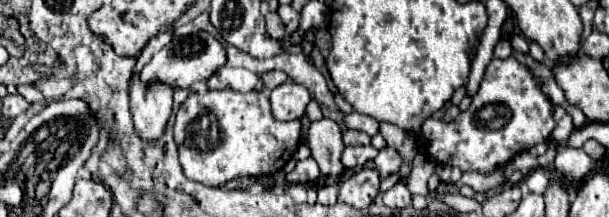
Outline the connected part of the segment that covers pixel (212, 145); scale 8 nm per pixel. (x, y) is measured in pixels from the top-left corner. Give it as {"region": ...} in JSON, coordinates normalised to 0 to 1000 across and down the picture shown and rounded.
{"region":[[[366,410],[314,429],[291,512],[284,613],[304,816],[340,862],[363,862],[389,816],[425,816],[458,788],[491,677],[494,567],[491,548],[448,548],[445,475],[435,429]]]}

